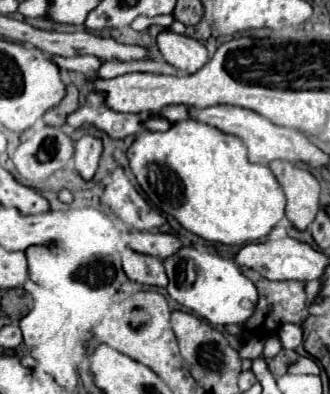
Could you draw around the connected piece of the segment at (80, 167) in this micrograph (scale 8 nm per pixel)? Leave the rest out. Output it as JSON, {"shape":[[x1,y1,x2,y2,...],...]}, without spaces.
{"shape":[[82,136,76,142,76,154,74,154,74,170,80,174,80,178,84,182,92,182,96,168,98,168,98,160,102,154,102,142,94,136]]}

